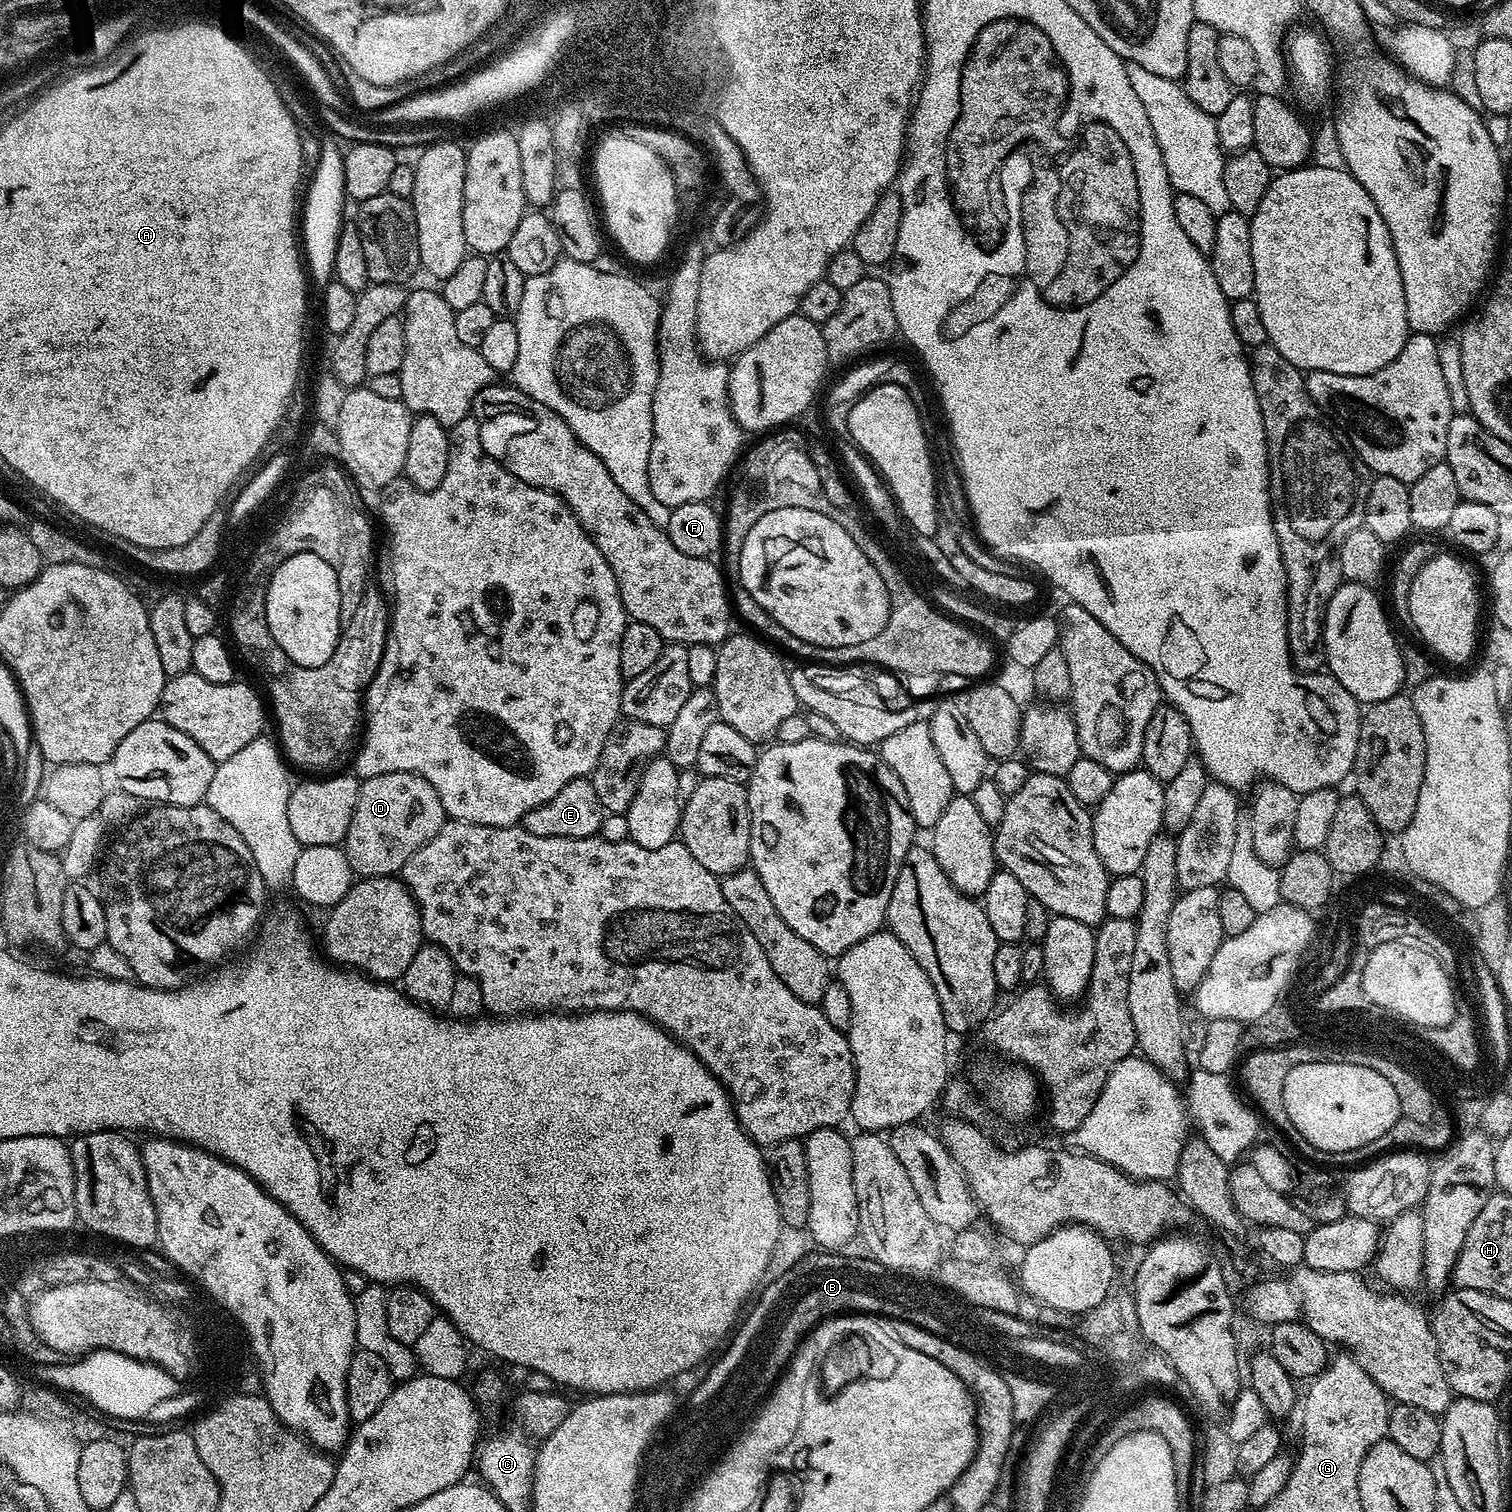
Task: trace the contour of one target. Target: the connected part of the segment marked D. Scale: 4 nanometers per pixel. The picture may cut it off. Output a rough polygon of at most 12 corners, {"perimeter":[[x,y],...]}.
{"perimeter":[[413,772],[360,780],[342,845],[357,877],[396,876],[445,824]]}

